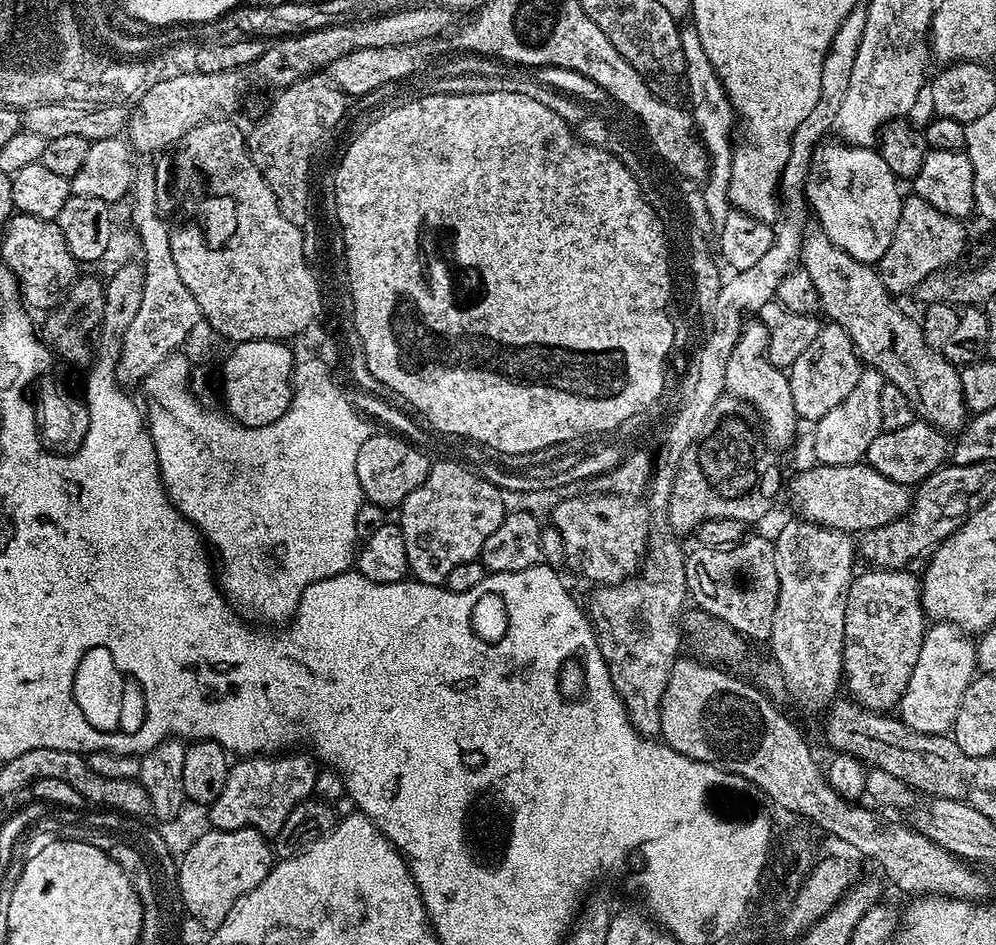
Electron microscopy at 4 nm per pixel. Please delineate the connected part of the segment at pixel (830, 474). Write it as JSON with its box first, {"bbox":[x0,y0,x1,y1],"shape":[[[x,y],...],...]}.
{"bbox":[786,462,913,534],"shape":[[[859,462],[850,465],[824,465],[817,463],[814,468],[808,468],[805,472],[800,472],[792,481],[787,481],[786,496],[792,499],[792,504],[796,507],[795,515],[799,519],[810,523],[818,524],[822,527],[836,528],[839,531],[849,534],[863,534],[872,528],[886,526],[894,522],[898,517],[903,516],[908,511],[909,504],[912,503],[913,493],[909,485],[899,484],[884,474],[878,474],[867,462]]]}

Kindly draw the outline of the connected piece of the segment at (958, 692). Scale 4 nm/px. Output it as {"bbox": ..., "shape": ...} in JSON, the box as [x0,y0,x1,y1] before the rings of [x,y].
{"bbox":[898,623,977,736],"shape":[[[933,623],[925,631],[922,650],[918,650],[918,662],[914,662],[914,674],[910,674],[910,682],[906,682],[906,690],[898,705],[898,719],[907,728],[913,728],[922,734],[938,736],[951,733],[952,723],[958,714],[958,702],[962,702],[962,694],[966,694],[966,686],[970,686],[970,682],[977,672],[975,643],[953,624]]]}

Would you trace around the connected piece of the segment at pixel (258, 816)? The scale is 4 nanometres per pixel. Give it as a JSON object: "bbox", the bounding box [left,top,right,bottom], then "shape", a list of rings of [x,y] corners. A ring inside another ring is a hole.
{"bbox":[207,750,317,838],"shape":[[[300,750],[293,751],[291,754],[257,754],[237,759],[228,769],[226,786],[222,786],[222,794],[218,794],[216,801],[207,809],[208,820],[212,823],[209,825],[215,830],[253,828],[263,836],[275,838],[278,830],[282,830],[286,817],[290,815],[290,810],[294,810],[294,806],[298,806],[313,795],[317,771],[313,757],[308,754],[303,756]]]}

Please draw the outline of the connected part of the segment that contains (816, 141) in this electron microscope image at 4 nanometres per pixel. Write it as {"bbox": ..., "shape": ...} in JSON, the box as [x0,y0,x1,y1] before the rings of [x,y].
{"bbox":[690,6,867,395],"shape":[[[857,6],[849,10],[846,18],[841,20],[838,30],[832,35],[830,46],[824,55],[822,62],[822,86],[818,94],[818,102],[814,106],[814,110],[810,110],[810,114],[806,114],[806,118],[802,118],[802,122],[798,122],[798,130],[794,130],[794,138],[790,138],[790,158],[786,158],[786,166],[780,175],[779,195],[782,197],[782,219],[775,225],[772,245],[770,250],[766,250],[766,255],[760,261],[754,262],[754,266],[750,266],[750,270],[742,270],[741,272],[729,275],[721,283],[720,292],[717,294],[714,311],[712,316],[712,324],[716,329],[708,336],[708,341],[704,344],[704,349],[700,352],[700,361],[696,364],[696,377],[690,380],[690,386],[696,392],[719,392],[725,395],[726,392],[726,362],[730,358],[730,350],[734,350],[734,342],[738,342],[740,337],[740,328],[736,324],[736,315],[739,312],[752,312],[748,314],[759,313],[762,306],[766,306],[768,300],[773,299],[778,290],[778,286],[782,282],[782,278],[786,278],[786,274],[790,274],[797,265],[800,264],[800,248],[804,244],[806,235],[806,227],[808,216],[810,220],[810,212],[806,207],[806,189],[808,186],[808,178],[812,175],[812,166],[816,158],[816,149],[825,143],[827,132],[833,131],[836,123],[836,115],[842,107],[842,102],[846,102],[846,90],[850,87],[850,73],[854,70],[854,58],[858,58],[858,46],[862,42],[862,34],[866,30],[866,14],[867,7]]]}

